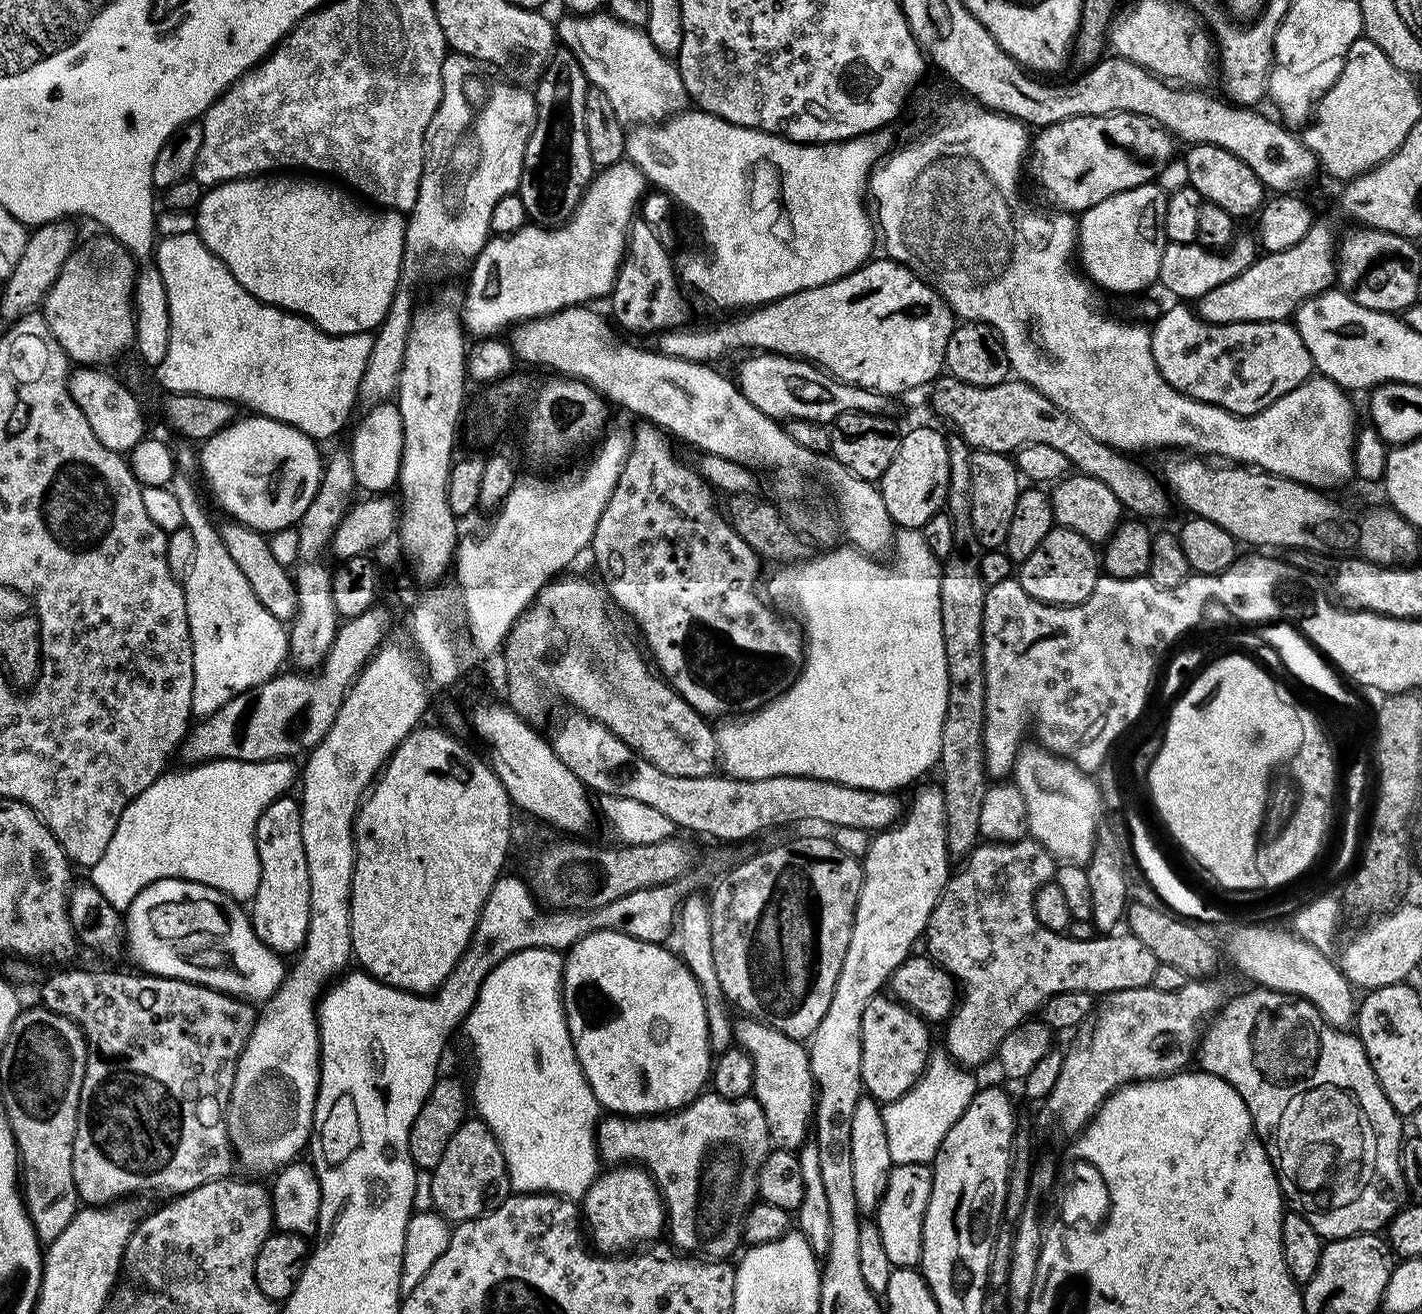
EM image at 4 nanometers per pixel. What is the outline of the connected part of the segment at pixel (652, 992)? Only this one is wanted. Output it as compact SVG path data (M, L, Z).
M620 932L591 933L567 950L562 991L572 1050L601 1109L625 1118L654 1116L684 1108L705 1091L714 1053L708 1044L704 995L673 949Z

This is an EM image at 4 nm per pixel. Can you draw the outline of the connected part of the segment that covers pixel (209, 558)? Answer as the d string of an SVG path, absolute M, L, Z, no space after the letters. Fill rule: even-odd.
M177 470L172 475L170 493L180 507L180 516L184 519L186 527L192 531L192 565L188 568L188 577L183 577L184 597L186 598L186 618L190 622L190 638L194 650L194 694L192 695L192 715L203 718L214 714L230 698L240 692L257 688L285 667L289 659L288 634L289 629L250 590L250 582L242 570L238 570L238 562L230 558L230 550L222 546L220 529L208 517L204 504L200 501L200 492L192 482L193 477L183 470Z

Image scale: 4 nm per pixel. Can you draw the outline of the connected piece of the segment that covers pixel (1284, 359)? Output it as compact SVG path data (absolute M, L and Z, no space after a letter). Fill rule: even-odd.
M1184 302L1172 303L1176 304L1169 308L1167 305L1151 325L1150 346L1162 378L1182 395L1224 408L1236 416L1253 416L1313 375L1310 350L1306 350L1306 342L1302 342L1302 334L1298 334L1295 323L1279 320L1257 324L1211 324L1196 313L1195 307Z

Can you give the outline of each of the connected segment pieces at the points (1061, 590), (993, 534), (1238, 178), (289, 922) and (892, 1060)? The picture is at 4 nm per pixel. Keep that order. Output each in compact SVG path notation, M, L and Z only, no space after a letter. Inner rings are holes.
M1053 526L1050 534L1026 562L1018 565L1018 579L1022 590L1030 598L1038 598L1047 604L1081 604L1094 590L1102 575L1102 560L1098 555L1097 545L1091 544L1082 534L1069 528Z
M990 450L973 451L970 458L970 518L974 522L974 534L981 549L1003 549L1021 490L1022 477L1011 455Z
M1193 144L1187 149L1188 153L1182 156L1186 164L1189 180L1187 187L1198 190L1198 194L1205 202L1214 206L1222 206L1226 214L1233 218L1240 216L1255 217L1266 203L1266 189L1257 174L1250 170L1250 166L1230 150L1224 150L1222 146L1208 144Z
M295 795L280 796L256 823L256 849L260 859L258 890L250 901L252 929L260 941L277 954L299 953L310 922L310 870L306 870L306 850L302 847L302 814Z
M891 995L876 996L862 1014L862 1078L863 1089L879 1103L885 1104L896 1101L904 1093L908 1093L920 1080L924 1068L928 1064L928 1053L934 1041L928 1037L929 1025L902 1004L896 1003Z

